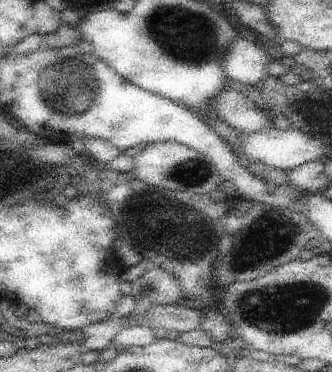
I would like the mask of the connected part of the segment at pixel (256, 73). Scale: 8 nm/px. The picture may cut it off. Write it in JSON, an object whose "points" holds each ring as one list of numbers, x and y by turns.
{"points":[[238,36,230,46,222,66,226,75,243,84,259,84,268,76,268,66,272,62,272,58,262,47,259,42]]}

